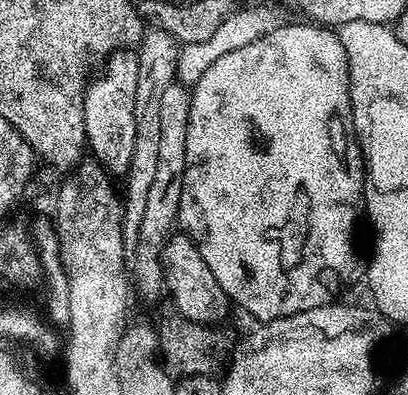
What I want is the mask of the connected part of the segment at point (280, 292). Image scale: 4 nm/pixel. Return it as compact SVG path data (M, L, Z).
M303 22L303 23L305 23L305 24L283 24L283 23L280 23L280 24L279 24L279 25L278 25L278 26L276 26L276 27L275 27L275 29L274 29L274 30L273 30L273 31L272 31L272 32L267 32L267 33L265 33L265 34L264 34L264 35L263 35L263 36L262 36L262 37L261 37L261 38L257 38L257 39L256 39L256 40L254 40L254 41L253 41L253 42L249 42L249 46L241 46L241 50L233 50L233 51L232 51L232 52L230 52L230 53L229 53L229 54L225 54L225 55L224 55L224 56L222 56L222 57L221 57L221 58L217 58L217 62L213 62L213 66L209 66L209 70L205 70L205 71L204 71L204 72L202 72L202 73L201 73L201 75L199 75L199 80L198 80L198 81L197 81L197 82L196 82L196 84L194 84L194 86L193 86L193 87L192 87L192 88L191 88L191 109L190 109L190 110L189 110L189 134L185 134L185 174L184 174L184 175L183 175L183 185L182 185L182 186L181 186L181 206L180 206L180 207L179 207L179 215L178 215L178 217L177 217L177 220L178 220L178 223L179 223L179 224L180 224L180 225L181 225L181 228L182 228L182 224L183 224L183 228L182 228L182 231L183 231L183 232L184 232L184 233L186 233L186 235L188 235L188 236L190 236L190 237L191 237L191 241L192 241L192 242L193 242L193 243L195 243L195 245L196 245L196 246L197 246L197 250L201 250L201 258L205 258L205 262L209 262L209 270L213 270L213 278L217 278L217 282L218 282L218 283L219 283L219 284L220 284L220 286L221 286L221 287L222 287L222 288L223 288L223 289L224 289L224 290L226 290L226 292L227 292L227 295L228 295L228 297L230 297L230 299L231 299L231 300L232 300L232 301L234 301L234 303L235 303L235 300L236 300L236 302L237 302L237 303L239 303L239 304L240 304L240 306L241 306L241 307L243 307L243 308L244 308L244 310L245 310L245 311L247 311L247 312L248 312L248 314L249 314L249 315L251 315L251 316L256 316L256 318L257 318L257 319L256 319L256 321L259 321L259 322L268 322L268 321L271 321L271 320L275 320L275 319L281 319L281 318L285 318L285 317L286 317L286 316L291 316L291 315L295 315L295 314L301 314L301 312L302 312L302 311L307 311L307 310L313 310L313 308L314 308L314 307L323 307L323 306L325 306L325 305L326 305L326 304L334 304L334 303L336 303L336 301L338 301L338 300L339 300L339 299L340 299L340 297L342 297L342 296L339 296L339 295L341 295L341 294L342 294L342 292L343 292L343 291L345 291L345 290L346 290L346 288L347 288L347 287L349 287L349 286L350 286L350 284L351 284L351 279L353 279L353 278L354 278L354 276L355 276L355 271L357 271L357 270L358 270L358 268L359 268L359 256L358 256L358 254L357 254L357 253L355 253L355 227L357 227L357 226L358 226L358 224L359 224L359 212L360 212L360 216L361 216L361 209L362 209L362 208L363 208L363 207L364 207L364 204L365 204L365 161L364 161L364 158L363 158L363 152L362 152L362 151L361 151L361 150L360 150L360 148L359 148L359 141L358 141L358 140L356 140L356 139L355 139L355 127L353 127L353 126L352 126L352 124L351 124L351 71L350 71L350 70L349 70L349 62L348 62L348 61L347 61L347 55L346 55L346 54L345 54L345 46L341 46L341 42L340 42L340 41L339 41L339 37L338 37L338 35L336 35L336 33L335 33L335 32L334 32L334 31L332 31L332 29L331 29L331 28L330 28L330 27L327 27L327 26L320 26L320 25L318 25L318 24L316 24L316 23L314 23L314 22Z

